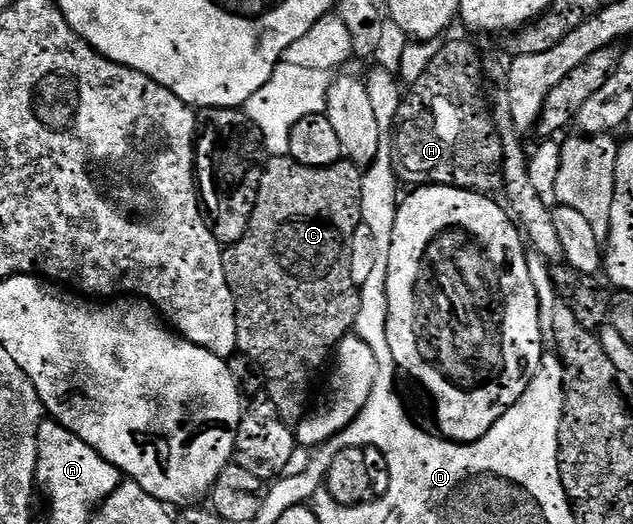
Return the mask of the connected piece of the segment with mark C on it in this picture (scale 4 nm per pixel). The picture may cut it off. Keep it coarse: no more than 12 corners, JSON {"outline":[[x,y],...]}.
{"outline":[[272,157],[225,246],[283,423],[353,334],[361,168]]}

